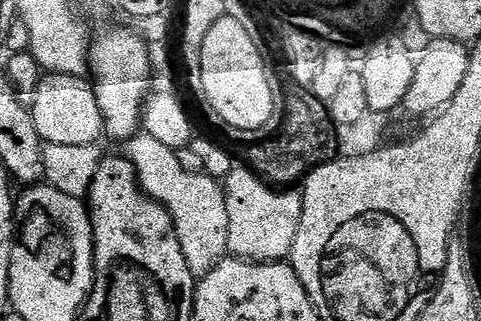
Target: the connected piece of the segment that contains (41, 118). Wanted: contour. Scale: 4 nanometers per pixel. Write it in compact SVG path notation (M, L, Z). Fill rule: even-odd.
M50 73L43 76L34 92L34 102L29 105L36 131L43 143L65 143L68 147L92 145L104 133L100 103L94 94L93 84L85 76L72 73Z

